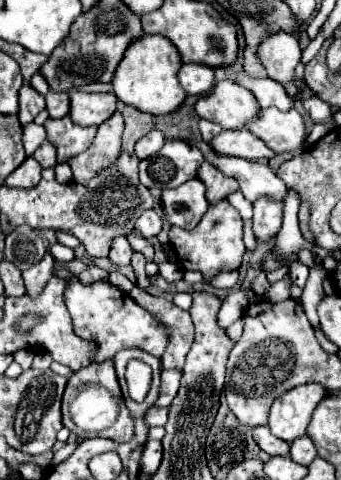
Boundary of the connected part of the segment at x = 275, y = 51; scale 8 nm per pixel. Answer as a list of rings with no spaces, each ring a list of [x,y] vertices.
[[[285,32],[273,34],[259,46],[259,56],[269,72],[269,78],[279,82],[287,90],[287,94],[297,100],[299,88],[293,82],[293,70],[301,60],[299,42]]]

